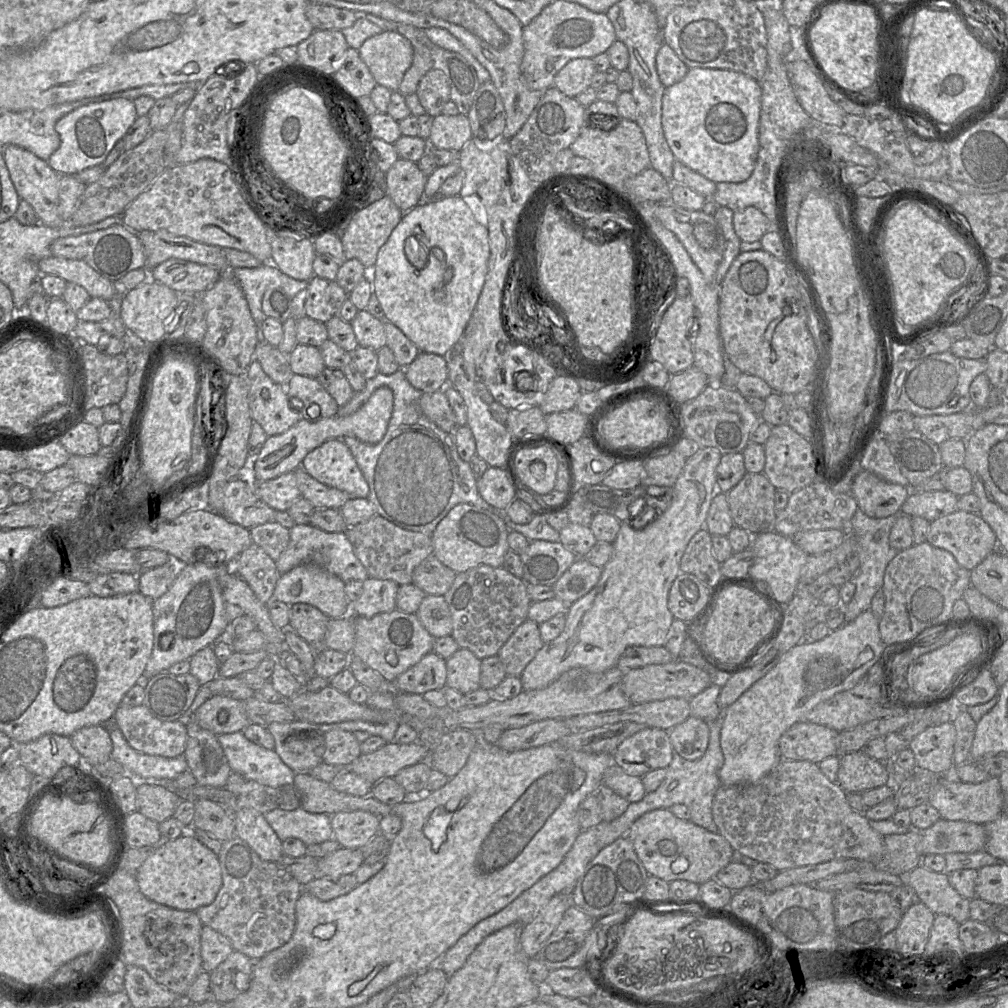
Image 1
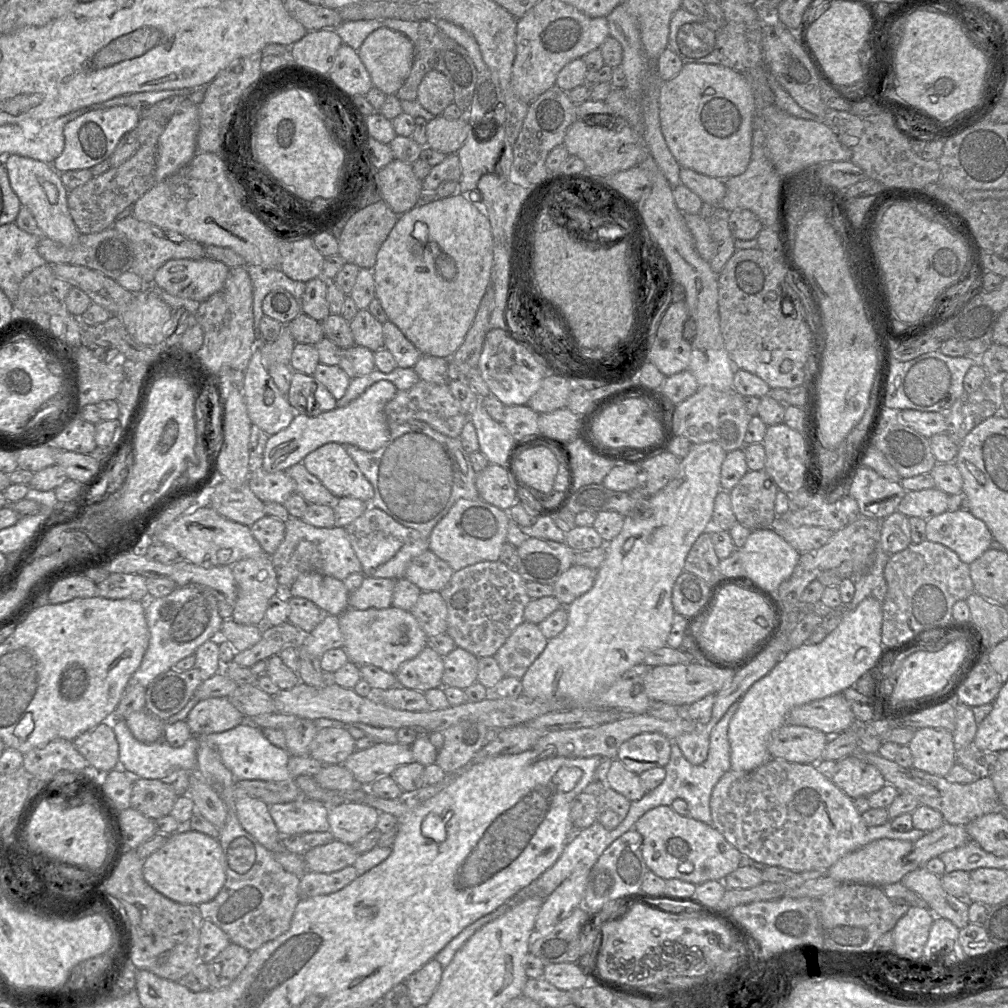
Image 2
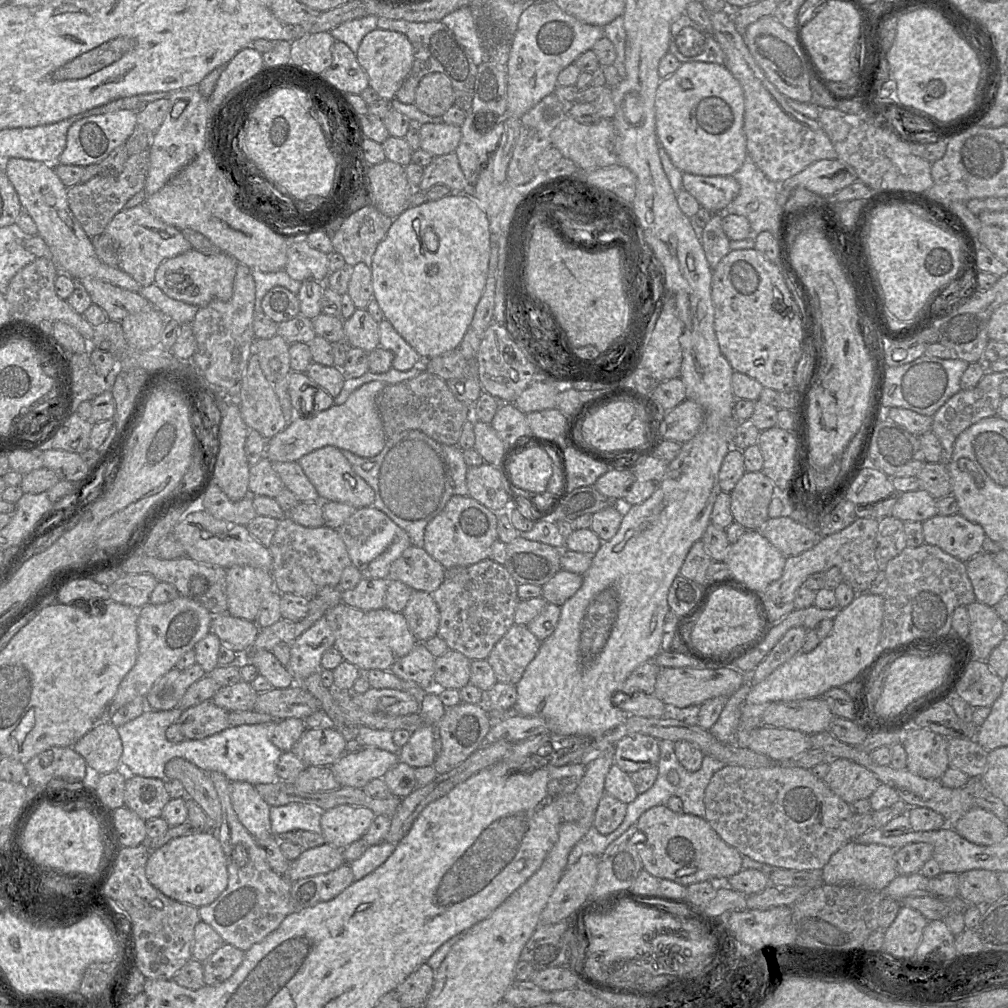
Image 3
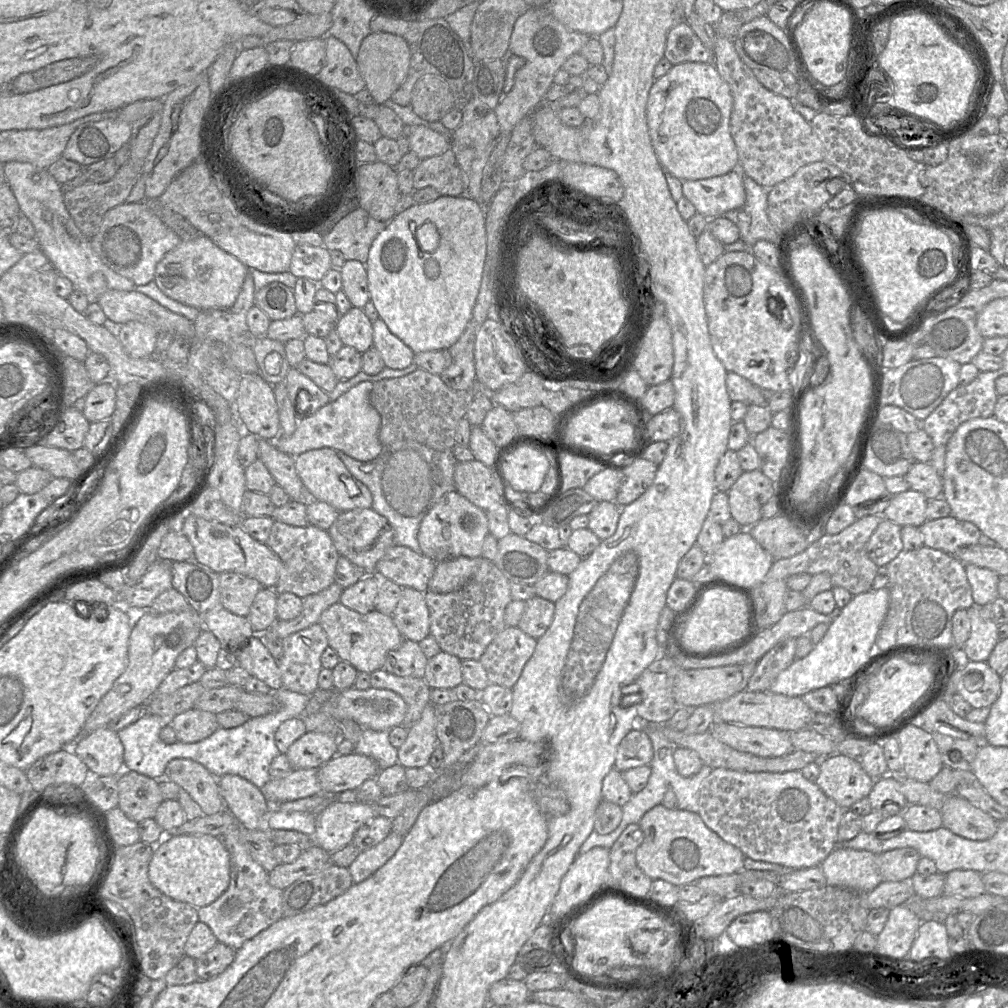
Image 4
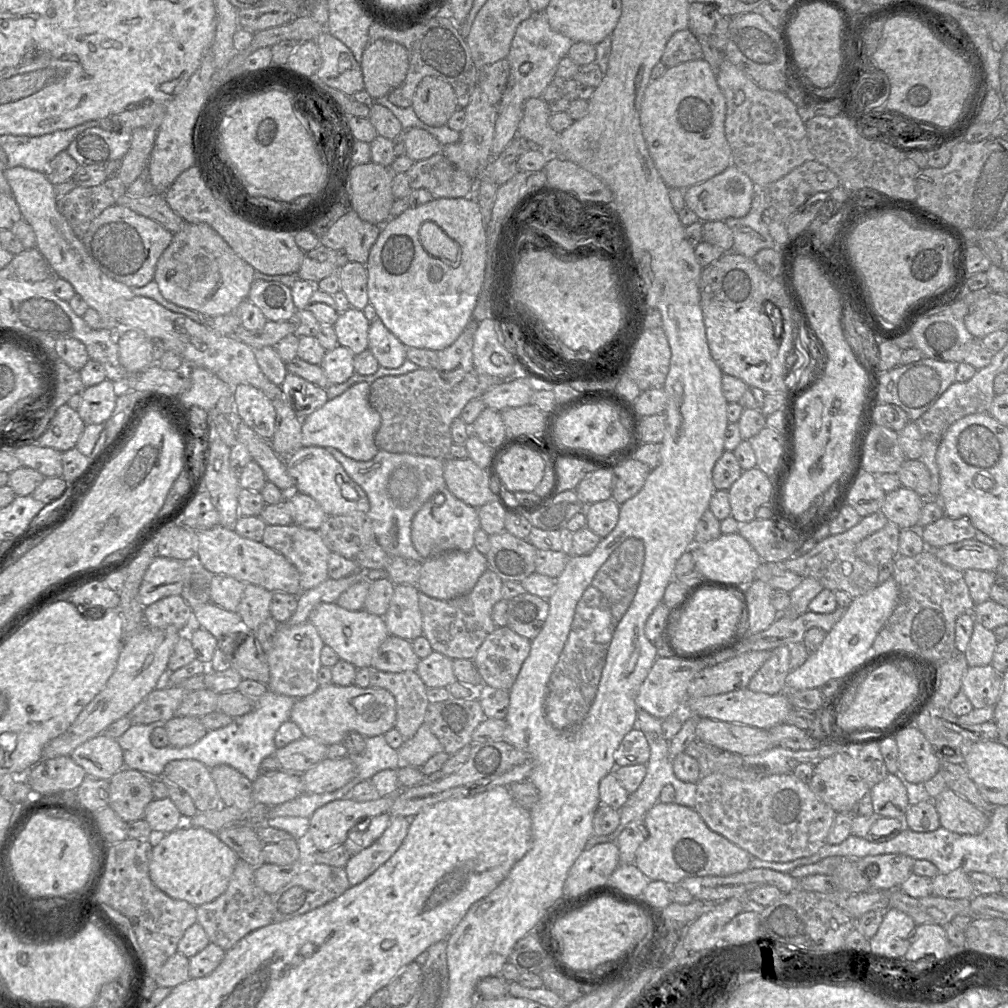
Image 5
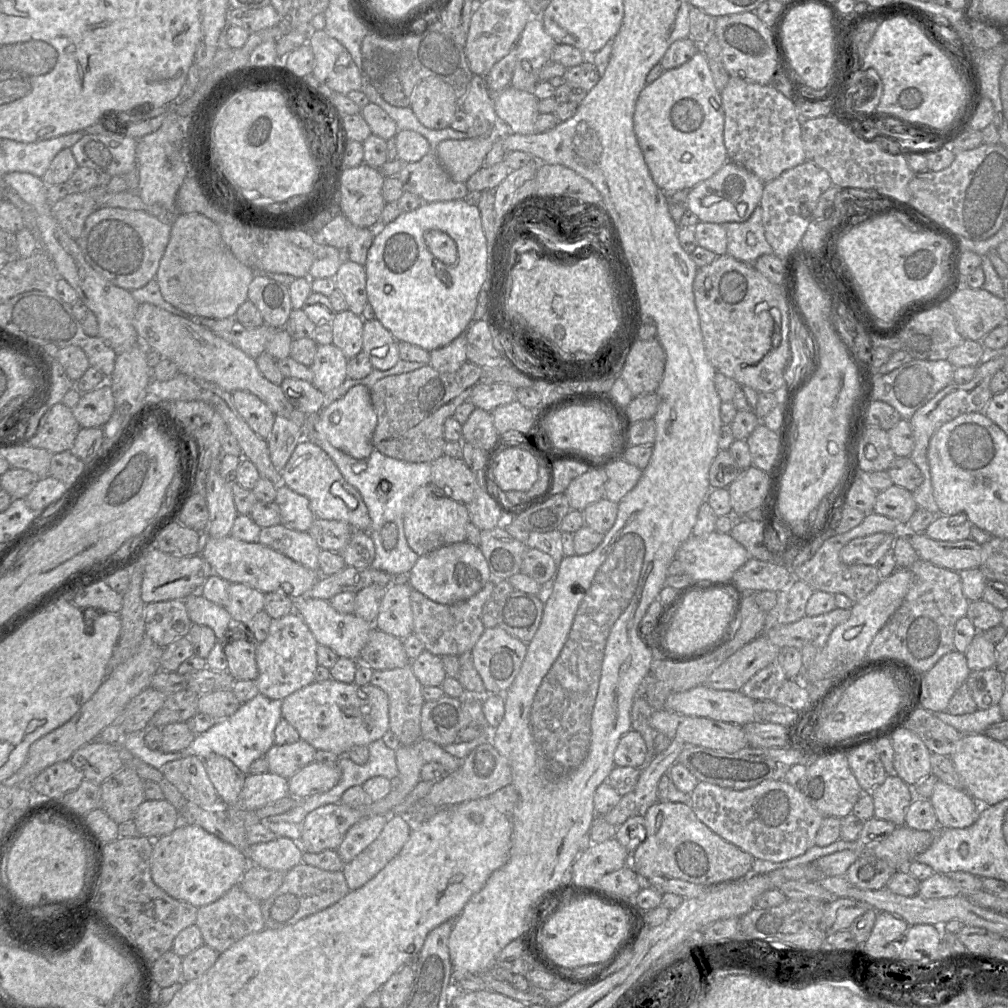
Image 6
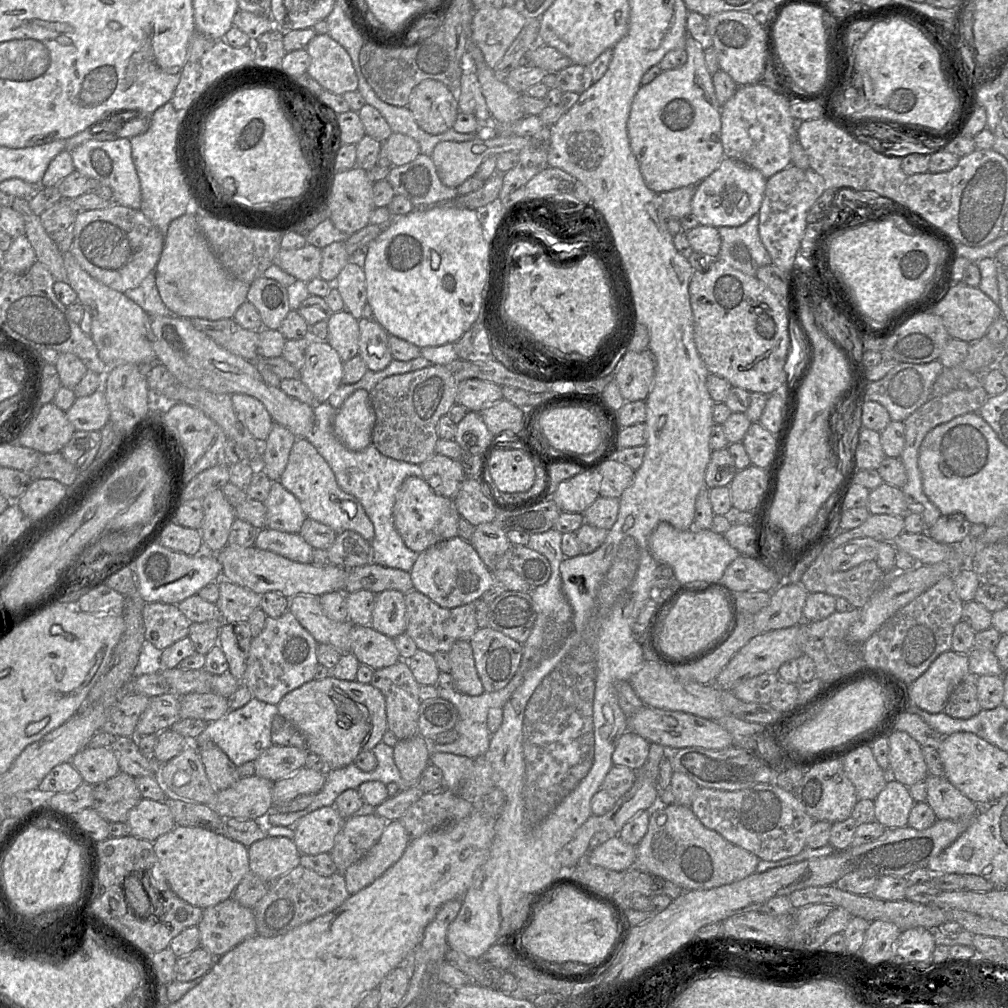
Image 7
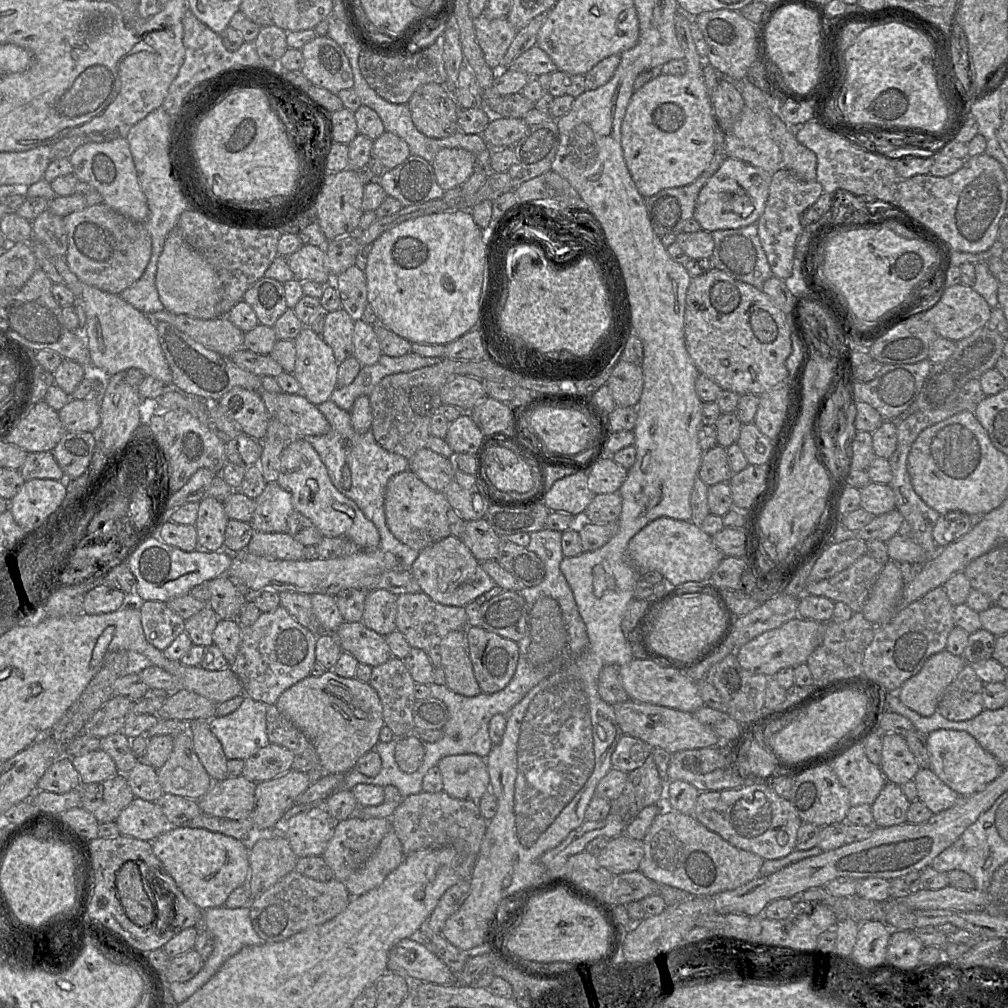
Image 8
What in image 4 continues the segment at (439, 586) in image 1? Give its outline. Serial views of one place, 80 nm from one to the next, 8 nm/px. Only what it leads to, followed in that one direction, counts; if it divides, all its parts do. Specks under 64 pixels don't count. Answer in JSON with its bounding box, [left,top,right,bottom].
[374,545,436,593]

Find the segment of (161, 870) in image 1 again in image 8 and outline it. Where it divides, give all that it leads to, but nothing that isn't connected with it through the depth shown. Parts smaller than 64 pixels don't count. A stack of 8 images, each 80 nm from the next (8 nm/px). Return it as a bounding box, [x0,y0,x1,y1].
[152,826,250,910]

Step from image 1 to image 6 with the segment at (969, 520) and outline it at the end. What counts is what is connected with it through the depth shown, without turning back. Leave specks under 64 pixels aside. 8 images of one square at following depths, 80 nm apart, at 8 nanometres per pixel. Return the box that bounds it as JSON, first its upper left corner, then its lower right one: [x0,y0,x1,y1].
[925,513,972,541]

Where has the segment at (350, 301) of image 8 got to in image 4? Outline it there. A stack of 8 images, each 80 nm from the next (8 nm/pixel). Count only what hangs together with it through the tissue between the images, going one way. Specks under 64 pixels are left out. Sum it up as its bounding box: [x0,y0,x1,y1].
[340,260,370,309]

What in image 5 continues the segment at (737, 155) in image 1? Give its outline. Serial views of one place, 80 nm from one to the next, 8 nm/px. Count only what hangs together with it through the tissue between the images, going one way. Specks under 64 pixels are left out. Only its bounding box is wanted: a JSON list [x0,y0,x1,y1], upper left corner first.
[640,59,733,190]

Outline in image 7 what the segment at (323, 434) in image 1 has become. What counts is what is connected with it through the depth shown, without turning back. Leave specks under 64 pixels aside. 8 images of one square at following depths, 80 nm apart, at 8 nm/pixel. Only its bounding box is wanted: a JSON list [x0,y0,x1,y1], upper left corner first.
[333,389,375,451]

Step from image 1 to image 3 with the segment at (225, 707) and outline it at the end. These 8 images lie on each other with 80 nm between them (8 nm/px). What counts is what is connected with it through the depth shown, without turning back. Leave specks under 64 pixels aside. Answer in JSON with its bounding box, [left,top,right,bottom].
[175,699,230,739]

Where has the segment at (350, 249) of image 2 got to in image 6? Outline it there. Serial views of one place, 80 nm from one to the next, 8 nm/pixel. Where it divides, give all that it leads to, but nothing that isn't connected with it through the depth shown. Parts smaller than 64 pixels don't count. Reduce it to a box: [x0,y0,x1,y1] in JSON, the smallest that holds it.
[312,214,374,266]

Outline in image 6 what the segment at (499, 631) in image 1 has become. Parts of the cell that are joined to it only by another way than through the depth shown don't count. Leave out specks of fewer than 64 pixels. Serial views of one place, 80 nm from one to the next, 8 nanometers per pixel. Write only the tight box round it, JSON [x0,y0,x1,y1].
[410,580,495,656]

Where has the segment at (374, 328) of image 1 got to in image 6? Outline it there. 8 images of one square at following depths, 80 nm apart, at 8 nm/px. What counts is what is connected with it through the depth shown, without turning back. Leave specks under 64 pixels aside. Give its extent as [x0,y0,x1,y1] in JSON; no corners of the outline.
[331,309,364,360]

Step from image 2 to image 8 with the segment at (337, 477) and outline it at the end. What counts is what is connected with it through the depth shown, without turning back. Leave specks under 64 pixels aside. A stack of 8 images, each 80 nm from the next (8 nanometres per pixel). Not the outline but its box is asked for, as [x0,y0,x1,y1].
[277,439,380,550]

